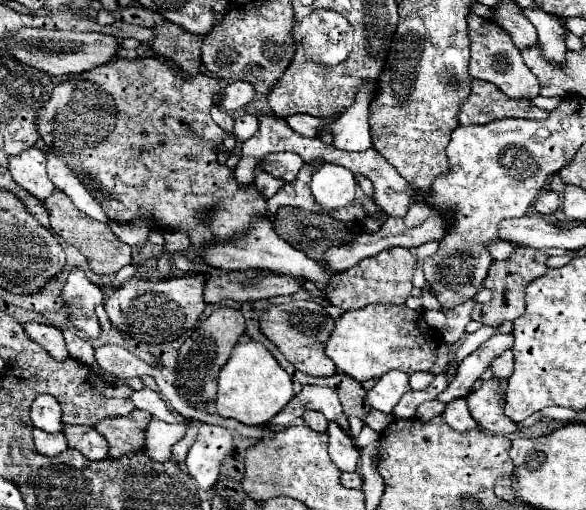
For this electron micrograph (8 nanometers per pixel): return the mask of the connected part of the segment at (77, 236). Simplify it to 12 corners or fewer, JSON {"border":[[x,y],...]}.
{"border":[[66,193],[42,201],[52,231],[76,247],[96,275],[132,261],[132,247],[86,217]]}

